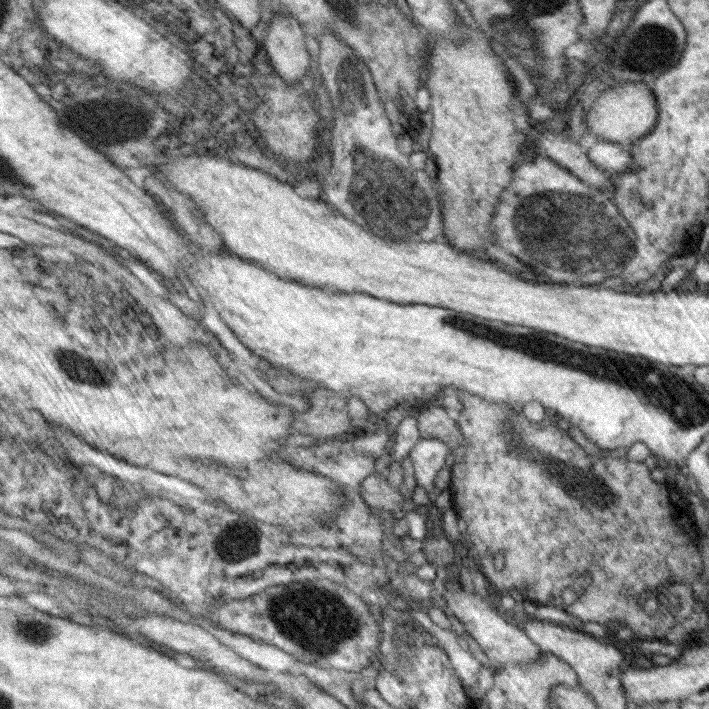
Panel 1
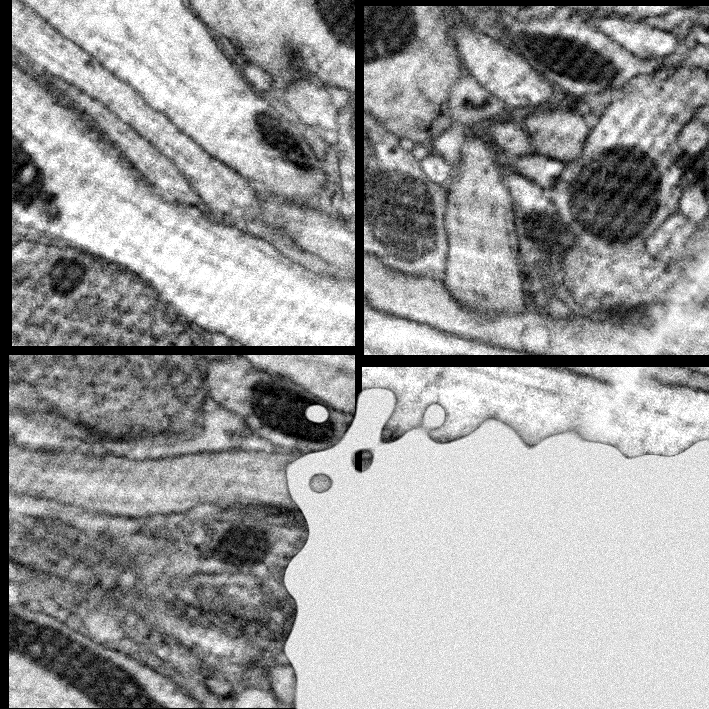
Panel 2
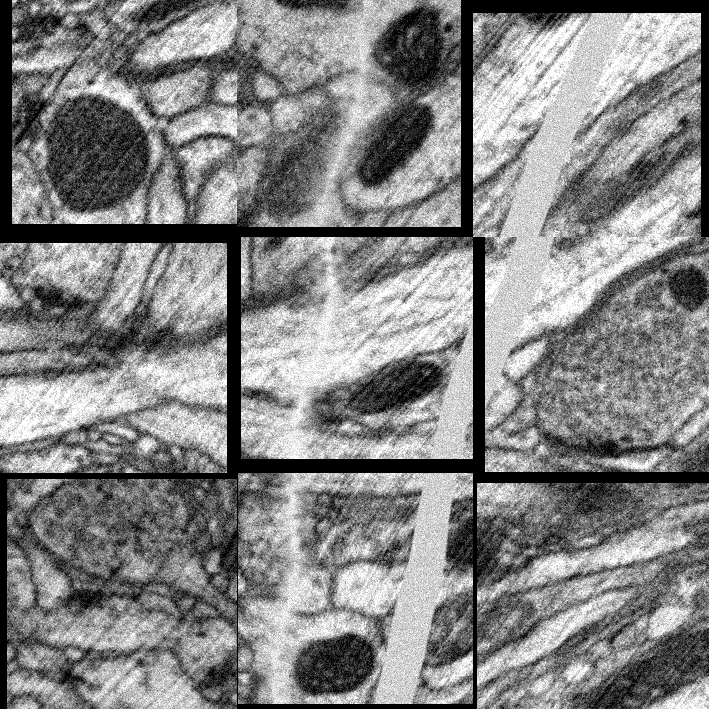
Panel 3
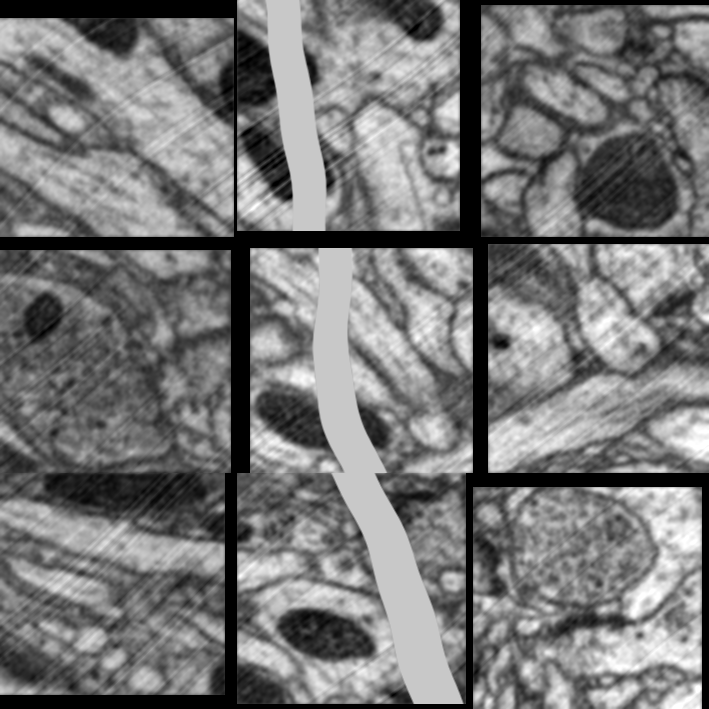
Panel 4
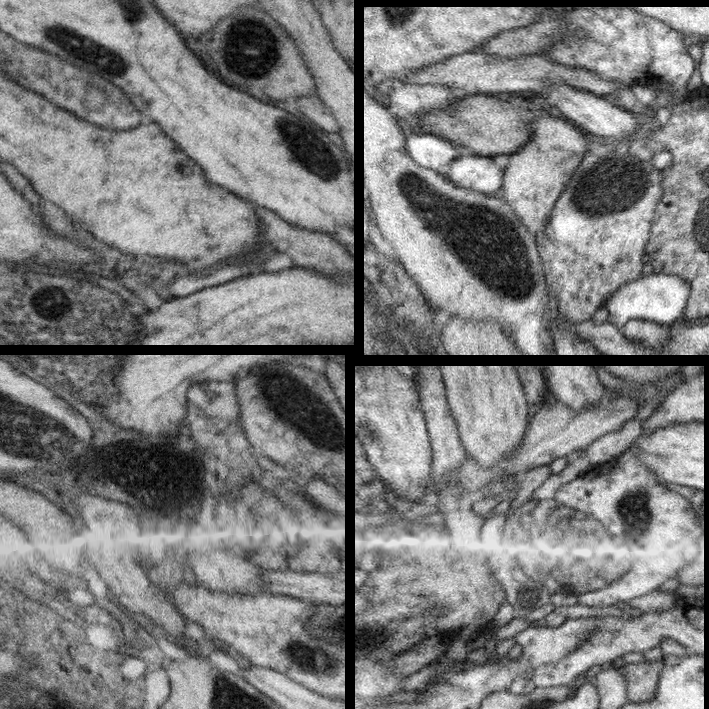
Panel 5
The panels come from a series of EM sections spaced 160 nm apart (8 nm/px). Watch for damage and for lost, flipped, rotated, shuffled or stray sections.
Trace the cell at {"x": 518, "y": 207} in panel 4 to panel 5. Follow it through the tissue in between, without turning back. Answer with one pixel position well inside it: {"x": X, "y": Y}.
{"x": 473, "y": 171}

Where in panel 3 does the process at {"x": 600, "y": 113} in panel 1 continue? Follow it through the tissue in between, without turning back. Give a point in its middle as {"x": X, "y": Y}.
{"x": 171, "y": 96}

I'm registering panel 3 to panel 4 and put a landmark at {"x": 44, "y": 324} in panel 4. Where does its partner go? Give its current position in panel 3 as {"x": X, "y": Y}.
{"x": 691, "y": 306}

